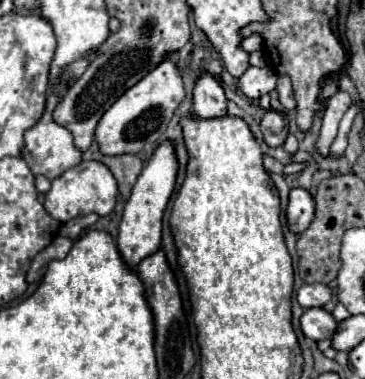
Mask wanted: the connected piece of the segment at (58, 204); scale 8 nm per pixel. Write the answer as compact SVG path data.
M94 160L80 162L78 166L66 170L60 178L52 182L52 188L44 196L44 208L58 222L68 222L72 218L86 216L92 212L98 216L106 216L116 206L116 194L118 194L116 180L102 162L94 162Z

